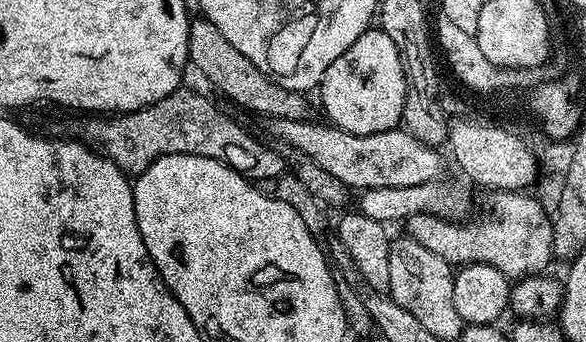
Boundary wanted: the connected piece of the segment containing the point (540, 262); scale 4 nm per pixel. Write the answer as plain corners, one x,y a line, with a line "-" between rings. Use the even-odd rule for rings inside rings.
495,191
490,194
491,210
480,221
448,219
437,214
415,214
405,222
406,236
441,255
452,267
485,263
497,267
508,279
522,279
542,274
553,261
553,217
527,191

